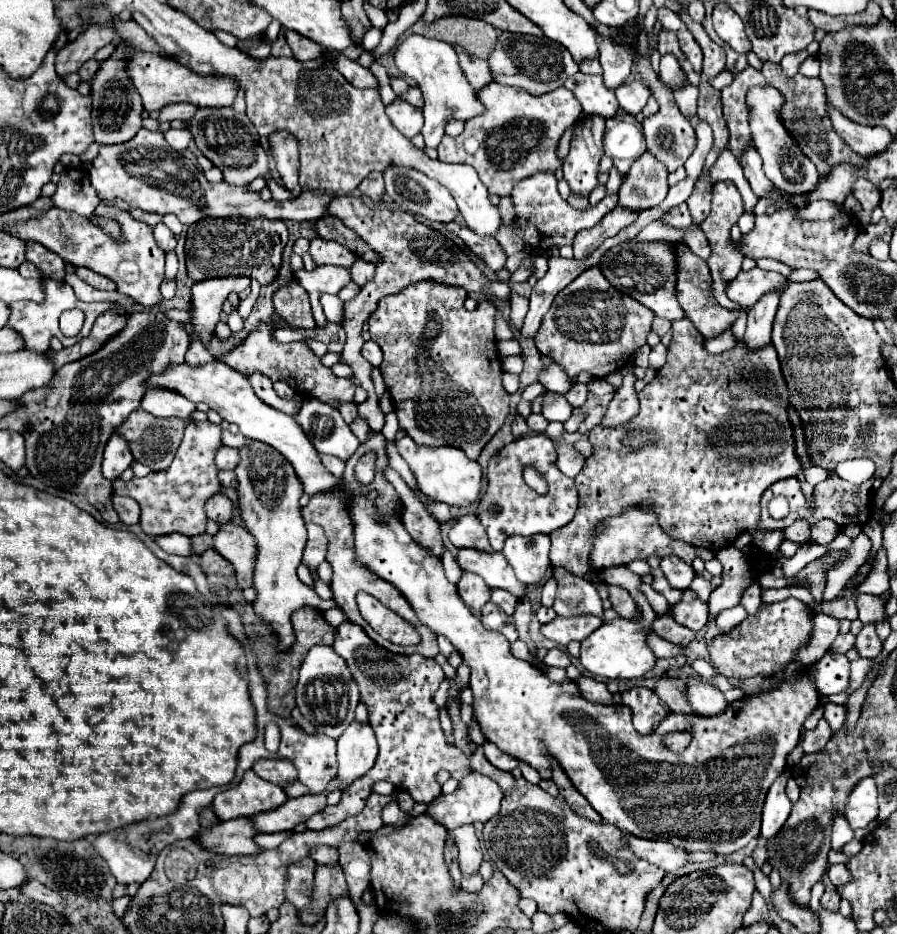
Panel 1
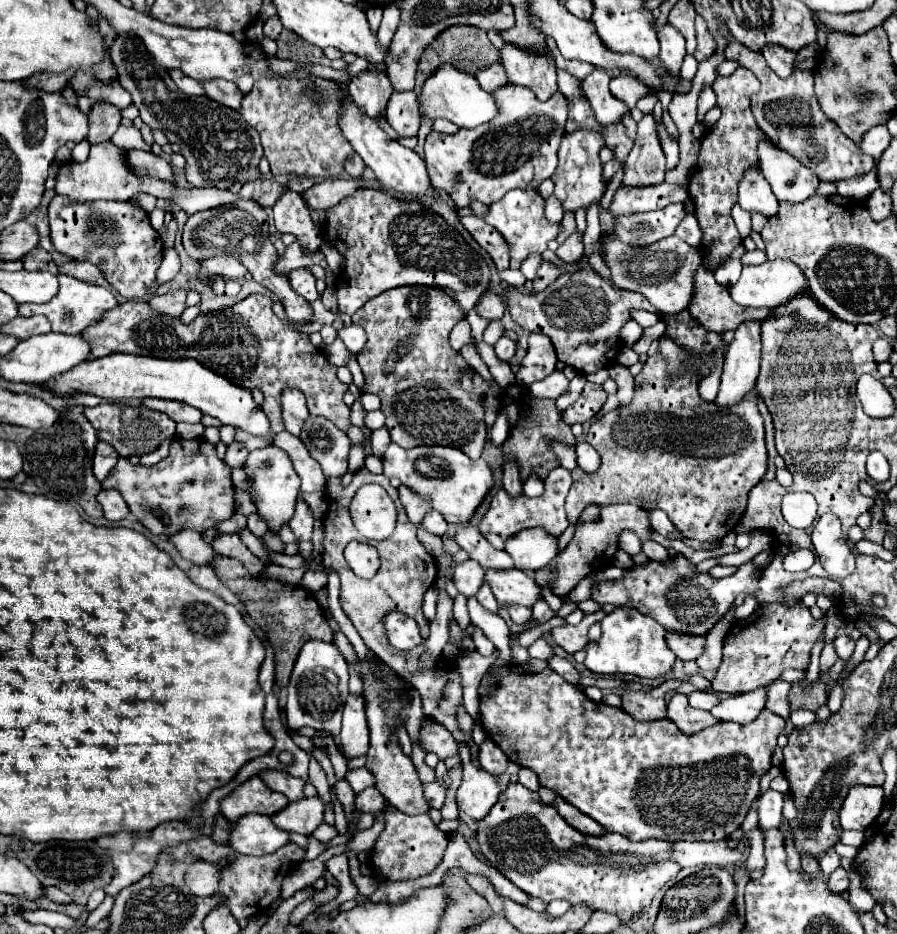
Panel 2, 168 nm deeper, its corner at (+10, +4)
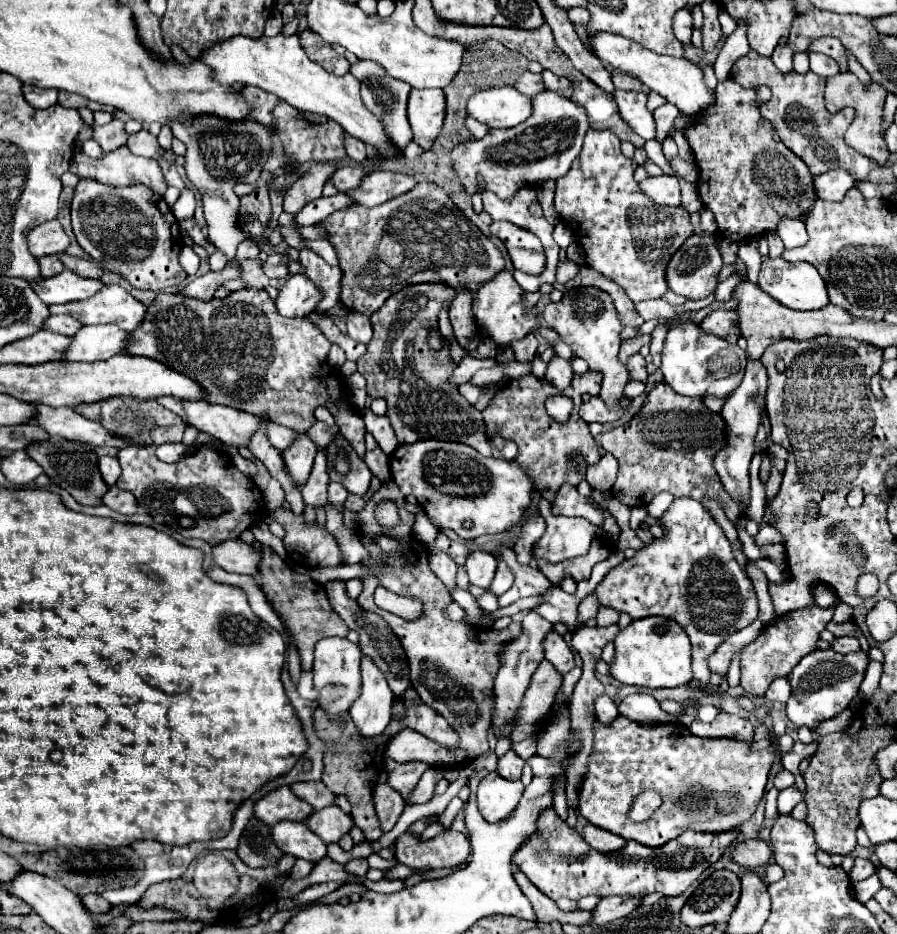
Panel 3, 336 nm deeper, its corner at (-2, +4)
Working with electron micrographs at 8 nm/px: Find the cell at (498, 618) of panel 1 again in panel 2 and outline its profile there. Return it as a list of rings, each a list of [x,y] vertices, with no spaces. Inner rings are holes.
[[[484,583],[484,585],[480,587],[480,591],[476,593],[476,599],[478,599],[478,603],[484,605],[486,609],[490,609],[490,611],[494,611],[494,613],[498,611],[498,603],[496,603],[496,599],[494,599],[492,589],[490,589],[488,583]]]

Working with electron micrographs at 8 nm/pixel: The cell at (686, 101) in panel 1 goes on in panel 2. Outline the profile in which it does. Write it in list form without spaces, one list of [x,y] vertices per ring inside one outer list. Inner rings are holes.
[[[666,23],[658,31],[658,41],[660,41],[660,63],[662,63],[662,67],[672,75],[678,73],[682,59],[686,55],[686,45],[684,45],[682,33]]]

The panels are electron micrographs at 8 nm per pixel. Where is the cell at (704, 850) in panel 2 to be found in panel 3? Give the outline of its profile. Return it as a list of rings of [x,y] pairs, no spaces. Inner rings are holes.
[[[758,839],[736,841],[736,847],[732,847],[732,853],[730,853],[730,861],[740,865],[746,871],[754,871],[754,869],[766,865],[770,861],[770,857],[772,857],[770,847]]]

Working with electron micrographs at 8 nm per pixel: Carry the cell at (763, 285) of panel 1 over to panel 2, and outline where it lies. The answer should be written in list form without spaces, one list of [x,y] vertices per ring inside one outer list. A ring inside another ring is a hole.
[[[776,259],[776,261],[764,261],[762,265],[746,265],[742,269],[742,275],[736,285],[730,287],[732,299],[742,307],[780,307],[786,301],[792,301],[792,297],[800,297],[808,291],[808,281],[804,273],[800,273],[800,267],[792,261]]]

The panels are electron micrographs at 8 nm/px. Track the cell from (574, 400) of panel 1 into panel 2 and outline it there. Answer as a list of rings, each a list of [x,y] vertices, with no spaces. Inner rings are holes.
[[[554,371],[548,377],[544,377],[542,381],[532,383],[530,391],[538,399],[558,399],[560,395],[566,393],[566,387],[568,387],[568,379],[564,377],[564,373]]]

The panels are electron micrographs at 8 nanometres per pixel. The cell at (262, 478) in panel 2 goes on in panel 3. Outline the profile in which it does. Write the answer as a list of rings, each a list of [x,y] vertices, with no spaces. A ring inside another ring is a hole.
[[[306,433],[298,435],[296,441],[288,449],[282,451],[286,473],[290,475],[290,479],[296,485],[304,485],[308,481],[316,451],[318,451],[316,445],[310,441],[310,437]]]

